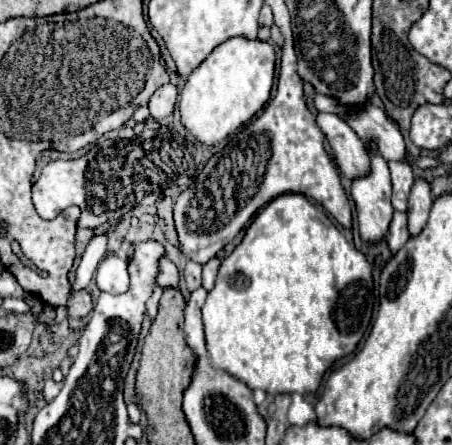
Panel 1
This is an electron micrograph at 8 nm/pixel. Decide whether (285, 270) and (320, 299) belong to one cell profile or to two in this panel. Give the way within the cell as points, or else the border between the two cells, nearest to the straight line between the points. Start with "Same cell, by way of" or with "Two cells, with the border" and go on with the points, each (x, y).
Same cell, by way of (295, 274), (320, 287)

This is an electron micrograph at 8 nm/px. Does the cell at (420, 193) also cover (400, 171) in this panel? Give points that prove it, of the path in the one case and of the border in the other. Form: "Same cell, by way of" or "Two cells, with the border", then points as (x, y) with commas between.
Two cells, with the border (406, 212), (408, 208), (408, 199), (410, 196), (410, 191), (416, 179)

